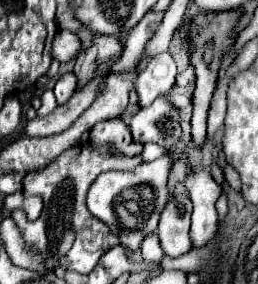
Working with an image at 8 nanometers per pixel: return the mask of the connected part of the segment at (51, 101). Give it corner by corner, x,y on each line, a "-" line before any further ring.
45,89
43,95
41,95
41,107
37,109
38,117
45,117
57,107
57,101
55,95
53,95
53,89

